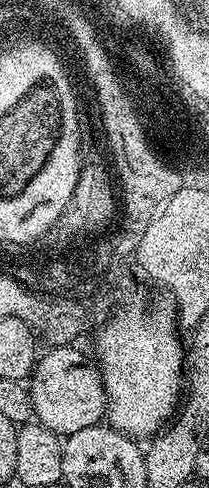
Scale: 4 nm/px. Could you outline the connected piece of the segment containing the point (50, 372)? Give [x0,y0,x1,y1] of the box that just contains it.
[27,344,107,435]

